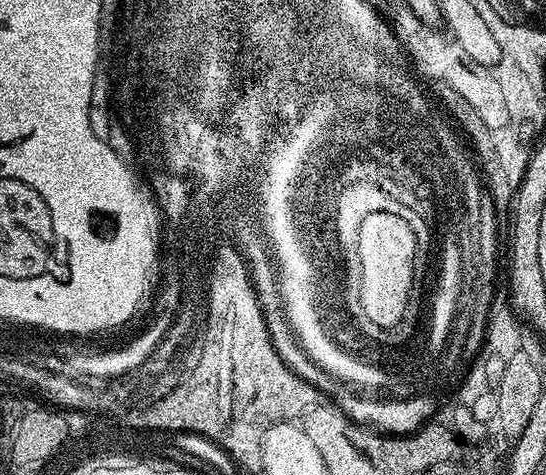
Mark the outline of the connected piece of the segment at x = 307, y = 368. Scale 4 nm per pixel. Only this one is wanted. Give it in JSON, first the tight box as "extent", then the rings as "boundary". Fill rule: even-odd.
{"extent":[279,321,439,435],"boundary":[[[285,321],[280,325],[281,333],[279,333],[279,339],[286,346],[280,351],[281,360],[300,379],[307,381],[307,385],[311,385],[316,391],[321,391],[328,402],[339,408],[342,413],[347,417],[351,417],[355,422],[382,433],[408,435],[414,431],[421,430],[436,416],[435,414],[438,414],[439,407],[433,404],[433,400],[429,400],[429,398],[414,400],[406,400],[403,397],[397,397],[397,399],[368,399],[365,396],[368,394],[358,393],[350,384],[345,383],[342,379],[336,379],[332,373],[320,367],[314,359],[309,357],[289,323]],[[356,393],[361,395],[356,395]]]}

